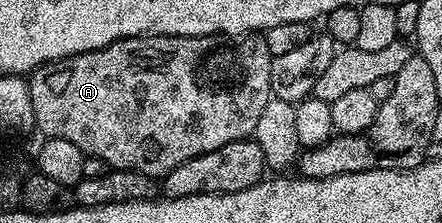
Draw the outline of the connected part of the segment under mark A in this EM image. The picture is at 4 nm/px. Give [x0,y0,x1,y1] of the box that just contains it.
[27,32,273,179]

